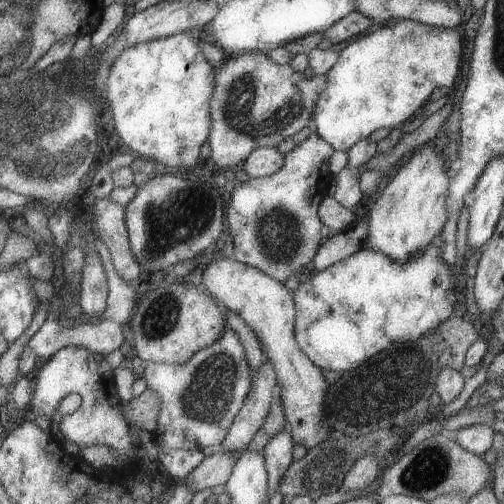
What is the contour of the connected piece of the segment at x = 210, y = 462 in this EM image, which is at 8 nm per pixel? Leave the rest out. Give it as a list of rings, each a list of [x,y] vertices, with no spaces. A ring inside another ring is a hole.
[[[215,449],[210,456],[203,457],[203,460],[187,474],[184,480],[193,493],[202,488],[210,489],[217,484],[225,484],[239,455],[239,452]]]

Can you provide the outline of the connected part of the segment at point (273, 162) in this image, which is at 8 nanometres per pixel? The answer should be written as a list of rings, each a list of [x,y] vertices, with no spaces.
[[[259,147],[245,158],[238,172],[243,178],[263,178],[275,174],[280,166],[283,166],[283,154],[276,147]]]

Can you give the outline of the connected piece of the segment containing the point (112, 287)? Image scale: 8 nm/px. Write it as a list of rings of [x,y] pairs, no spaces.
[[[93,232],[93,244],[95,250],[102,260],[102,265],[106,274],[106,283],[108,293],[106,296],[105,312],[101,314],[102,320],[111,320],[117,324],[124,325],[131,318],[131,310],[135,305],[136,286],[134,283],[127,284],[119,278],[115,267],[110,259],[108,248],[103,244],[103,241]]]

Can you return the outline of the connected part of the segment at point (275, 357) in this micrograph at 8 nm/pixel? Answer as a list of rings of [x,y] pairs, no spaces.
[[[228,255],[205,265],[201,271],[200,288],[209,293],[223,310],[231,310],[245,320],[258,338],[264,356],[271,362],[276,374],[278,395],[293,444],[311,450],[333,438],[336,432],[323,422],[323,378],[326,373],[317,368],[295,342],[295,310],[291,290],[258,268],[237,262]]]

